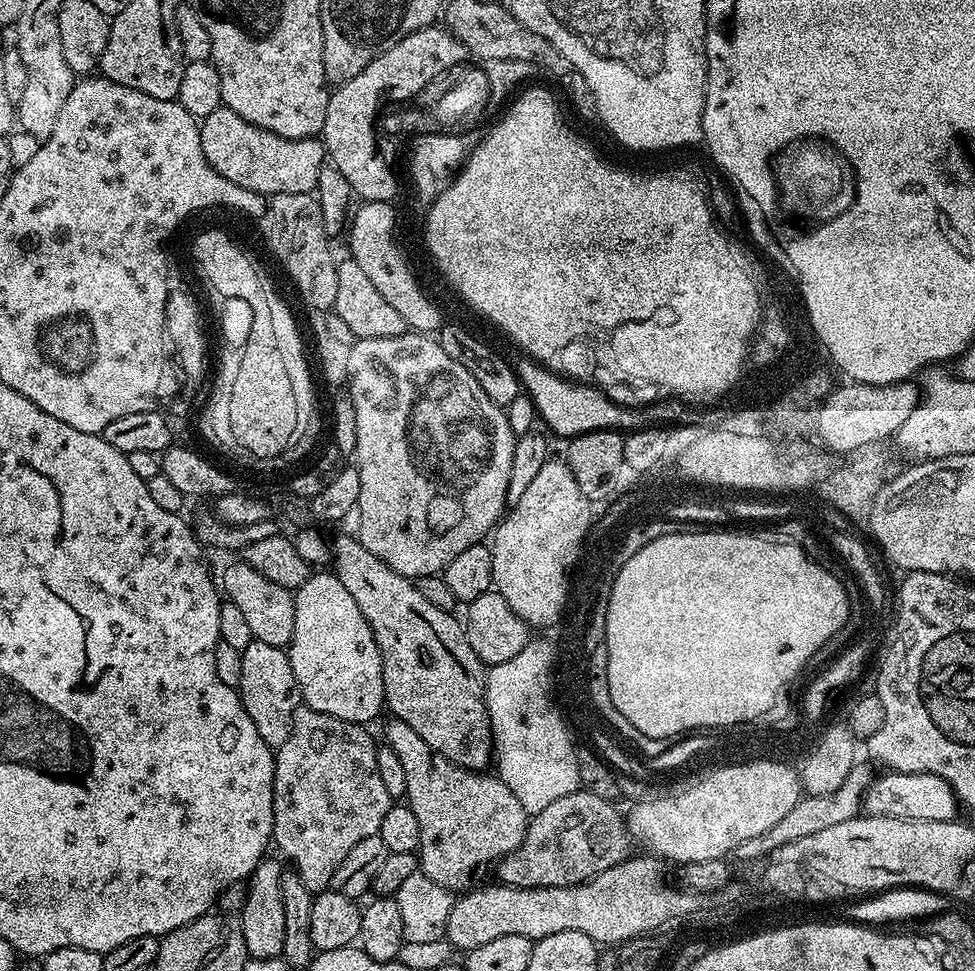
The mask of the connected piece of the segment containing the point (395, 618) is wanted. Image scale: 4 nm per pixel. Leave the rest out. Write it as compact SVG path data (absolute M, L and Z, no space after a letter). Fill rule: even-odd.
M355 535L333 539L331 546L334 574L338 582L350 590L354 602L358 602L358 610L362 610L362 618L370 622L370 630L378 642L387 711L392 711L395 719L406 722L410 730L415 730L418 738L422 738L422 742L426 742L437 757L449 760L459 768L487 769L487 764L489 767L494 760L494 745L484 697L486 666L478 654L470 650L463 623L453 613L438 610L438 606L432 605L409 577L390 570L382 558L374 558L374 554L370 554L370 550L366 550Z

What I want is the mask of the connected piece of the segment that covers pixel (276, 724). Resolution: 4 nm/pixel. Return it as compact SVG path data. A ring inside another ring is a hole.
M252 639L250 646L246 646L246 650L242 652L242 682L238 691L246 714L250 714L250 722L254 722L258 734L262 734L262 742L266 742L273 750L280 748L282 742L286 742L286 738L290 738L294 710L301 707L302 704L300 691L296 688L294 670L290 670L290 658L287 651L278 646L270 646L261 640Z

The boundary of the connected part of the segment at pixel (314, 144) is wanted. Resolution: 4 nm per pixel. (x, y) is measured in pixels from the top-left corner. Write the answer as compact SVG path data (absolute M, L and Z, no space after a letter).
M221 107L214 114L203 117L199 121L200 137L202 138L202 154L206 154L206 162L222 174L222 178L230 178L230 182L238 182L238 186L246 186L246 190L254 190L265 198L278 194L315 193L318 174L326 162L324 141L320 138L284 138L265 128L246 122L234 110Z

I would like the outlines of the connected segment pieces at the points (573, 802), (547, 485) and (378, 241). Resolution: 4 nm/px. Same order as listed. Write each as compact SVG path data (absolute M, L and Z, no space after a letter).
M583 790L550 802L546 810L529 819L524 841L495 865L499 883L515 888L574 886L618 866L629 858L634 841L628 835L625 817L616 808L613 801Z
M550 458L538 470L534 482L496 525L490 536L492 550L492 582L495 591L510 602L510 610L533 629L541 630L557 622L560 600L564 600L564 564L572 560L572 552L585 547L584 535L592 524L589 498L578 490L574 474L563 459Z
M365 200L350 216L350 227L346 232L346 241L352 247L351 259L362 266L362 270L374 282L378 294L406 318L409 329L421 334L439 333L442 327L440 320L440 308L420 289L416 276L412 273L410 265L404 261L400 248L396 245L396 212L393 205L387 200Z

